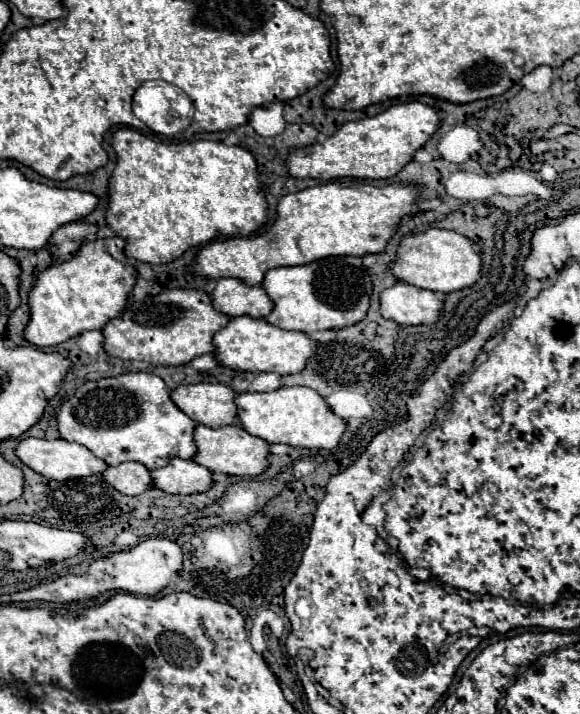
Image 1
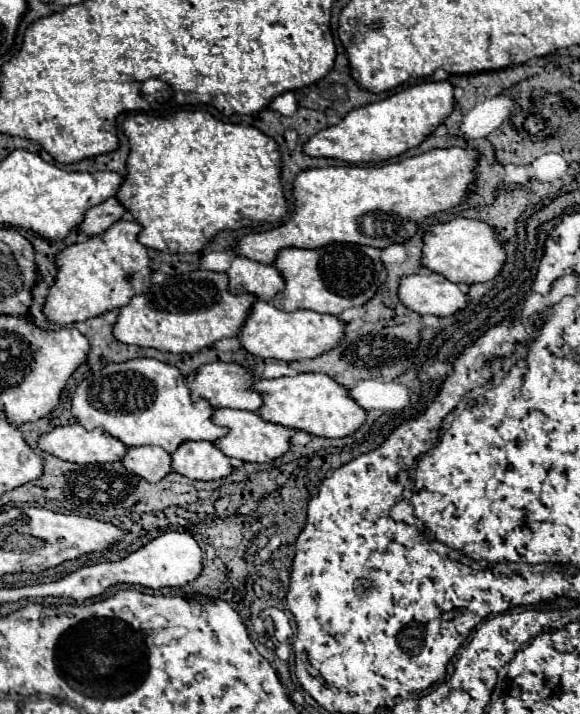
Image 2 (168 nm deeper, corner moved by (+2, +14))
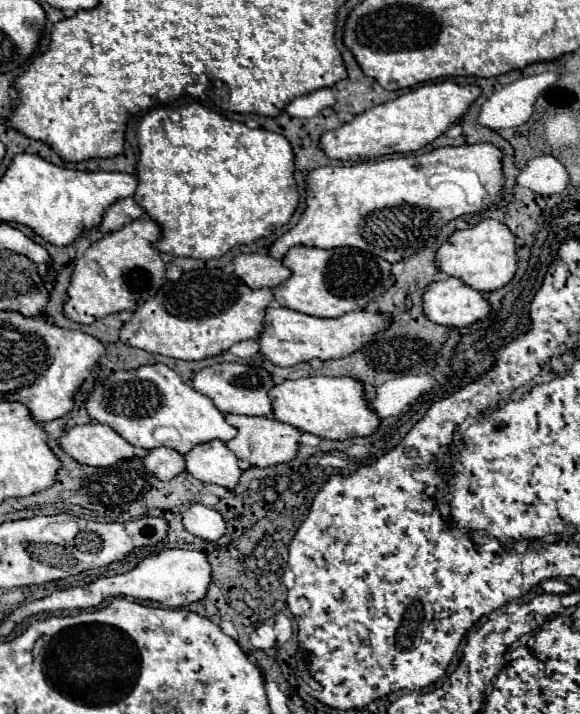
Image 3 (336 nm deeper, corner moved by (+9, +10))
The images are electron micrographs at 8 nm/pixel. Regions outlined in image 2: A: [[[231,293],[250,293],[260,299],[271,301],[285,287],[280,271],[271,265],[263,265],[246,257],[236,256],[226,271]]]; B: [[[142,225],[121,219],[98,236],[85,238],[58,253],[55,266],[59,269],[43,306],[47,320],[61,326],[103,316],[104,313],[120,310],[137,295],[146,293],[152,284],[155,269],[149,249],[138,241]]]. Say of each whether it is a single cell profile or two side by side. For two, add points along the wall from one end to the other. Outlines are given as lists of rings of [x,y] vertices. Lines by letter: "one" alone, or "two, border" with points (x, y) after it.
A: one
B: one

